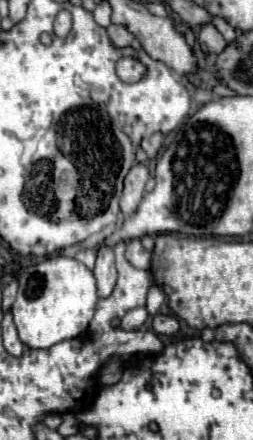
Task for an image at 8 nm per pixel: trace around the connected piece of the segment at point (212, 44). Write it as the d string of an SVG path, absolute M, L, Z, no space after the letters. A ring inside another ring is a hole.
M204 25L200 35L198 35L198 43L202 47L202 51L206 53L222 53L226 47L226 41L222 37L222 33L214 27L214 25Z

